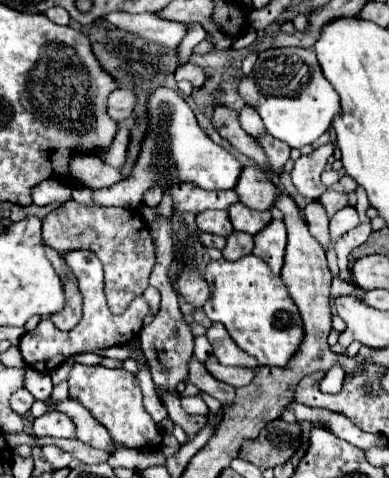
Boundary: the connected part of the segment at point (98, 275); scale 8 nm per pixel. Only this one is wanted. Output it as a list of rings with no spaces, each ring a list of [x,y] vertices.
[[[74,249],[70,253],[64,253],[62,257],[78,279],[78,291],[82,295],[82,319],[70,331],[60,331],[50,319],[42,319],[34,331],[24,333],[24,337],[20,339],[20,345],[18,345],[20,353],[26,361],[26,365],[40,371],[40,373],[52,373],[60,363],[64,363],[66,359],[72,359],[80,353],[90,353],[96,349],[126,345],[128,341],[138,337],[142,323],[144,323],[144,317],[150,313],[148,301],[144,297],[140,297],[140,299],[132,301],[132,305],[124,311],[124,315],[112,315],[106,309],[102,261],[98,261],[98,257],[94,257],[94,253],[90,253],[88,249],[84,249],[84,251]]]

